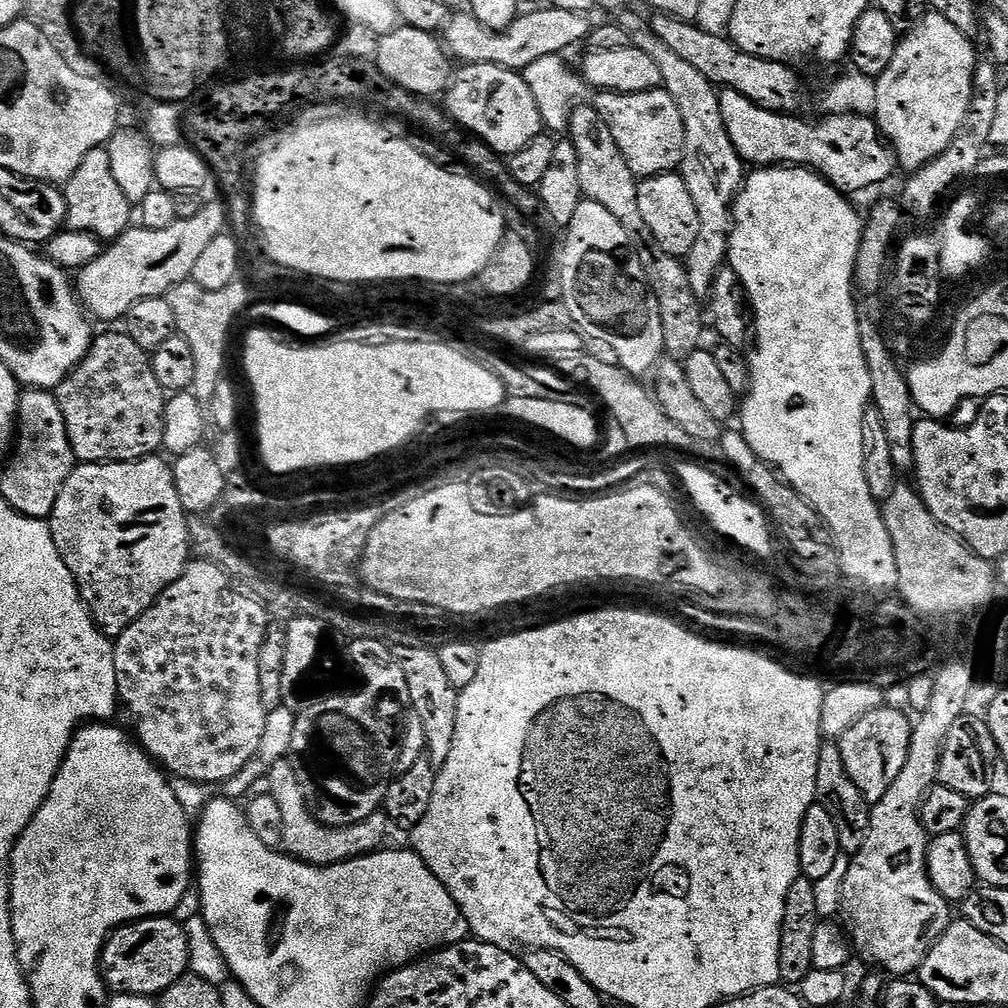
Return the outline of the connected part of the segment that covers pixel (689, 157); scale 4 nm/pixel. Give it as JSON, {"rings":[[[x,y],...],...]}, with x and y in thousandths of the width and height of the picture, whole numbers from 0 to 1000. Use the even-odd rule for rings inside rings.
{"rings":[[[631,10],[614,13],[613,23],[621,34],[625,34],[626,47],[637,50],[649,58],[649,65],[657,73],[657,86],[669,97],[673,113],[677,113],[677,125],[681,129],[679,156],[673,171],[678,175],[685,193],[688,195],[688,205],[692,207],[692,236],[681,256],[685,288],[698,296],[706,289],[706,281],[714,267],[719,265],[722,253],[722,231],[726,229],[726,204],[733,194],[740,178],[740,164],[728,149],[724,133],[720,133],[720,121],[716,121],[716,105],[711,84],[705,83],[689,65],[685,65],[675,55],[669,54],[653,34],[649,34],[644,17],[634,16]]]}

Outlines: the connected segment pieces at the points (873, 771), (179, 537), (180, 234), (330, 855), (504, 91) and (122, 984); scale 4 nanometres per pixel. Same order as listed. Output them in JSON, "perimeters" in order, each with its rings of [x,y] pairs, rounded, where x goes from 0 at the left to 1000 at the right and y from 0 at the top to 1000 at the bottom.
{"perimeters":[[[[884,700],[868,702],[857,712],[851,712],[851,716],[847,716],[847,720],[843,720],[843,724],[839,724],[839,728],[832,731],[835,756],[839,756],[839,768],[843,768],[847,780],[855,784],[857,793],[862,796],[873,794],[875,788],[883,784],[887,772],[891,772],[895,760],[899,760],[906,715],[902,707],[897,706]]],[[[153,451],[144,456],[116,460],[76,459],[69,474],[65,474],[58,498],[54,498],[54,506],[47,515],[54,542],[58,542],[62,558],[65,558],[69,569],[73,569],[79,592],[89,605],[91,616],[108,633],[119,631],[121,625],[133,618],[188,559],[188,509],[183,507],[181,494],[177,494],[170,459],[159,455],[158,451]]],[[[221,201],[198,206],[188,218],[176,216],[165,228],[149,228],[142,224],[128,225],[117,237],[110,239],[89,264],[79,267],[73,285],[88,314],[118,318],[137,300],[154,294],[166,295],[167,289],[189,275],[196,255],[212,236],[224,226]]],[[[289,753],[271,756],[270,763],[266,766],[265,785],[272,792],[272,796],[276,796],[280,807],[281,844],[292,853],[311,857],[313,861],[326,861],[356,849],[376,845],[382,840],[381,832],[385,829],[387,814],[380,805],[367,808],[367,812],[342,821],[324,821],[322,817],[315,815],[300,788],[300,780],[296,780],[296,768],[292,768]]],[[[460,63],[457,68],[449,74],[438,103],[461,132],[469,131],[471,138],[479,139],[497,157],[509,155],[538,134],[541,126],[534,101],[513,68],[489,63]]],[[[147,910],[114,922],[99,948],[104,979],[114,987],[157,988],[188,963],[188,935],[182,918],[172,910]]]]}

